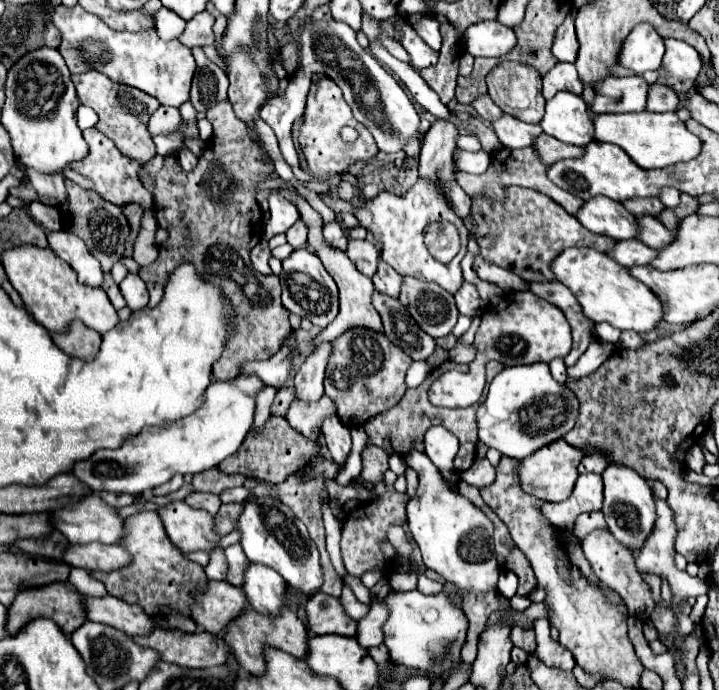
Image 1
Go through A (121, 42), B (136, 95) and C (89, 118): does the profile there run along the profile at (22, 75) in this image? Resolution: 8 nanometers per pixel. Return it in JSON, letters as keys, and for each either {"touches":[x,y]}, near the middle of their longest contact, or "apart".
{"A":{"touches":[64,61]},"B":{"touches":[75,89]},"C":{"touches":[77,119]}}

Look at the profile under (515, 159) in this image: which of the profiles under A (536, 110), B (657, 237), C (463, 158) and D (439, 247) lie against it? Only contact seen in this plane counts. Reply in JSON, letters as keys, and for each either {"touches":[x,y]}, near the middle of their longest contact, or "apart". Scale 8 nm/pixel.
{"A":"apart","B":"apart","C":{"touches":[481,173]},"D":"apart"}

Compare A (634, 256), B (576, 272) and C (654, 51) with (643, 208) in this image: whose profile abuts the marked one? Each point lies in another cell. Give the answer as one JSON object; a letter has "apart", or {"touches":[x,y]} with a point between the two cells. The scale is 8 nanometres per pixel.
{"A":"apart","B":"apart","C":"apart"}

